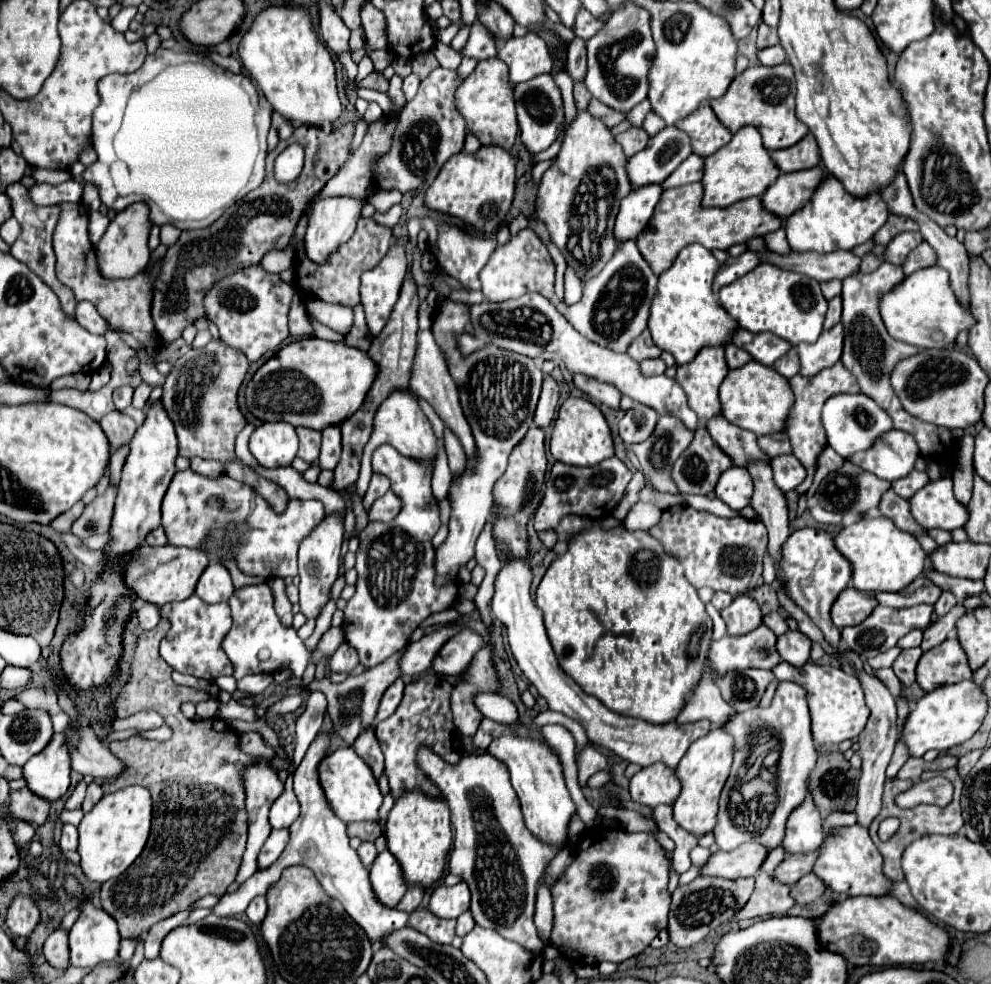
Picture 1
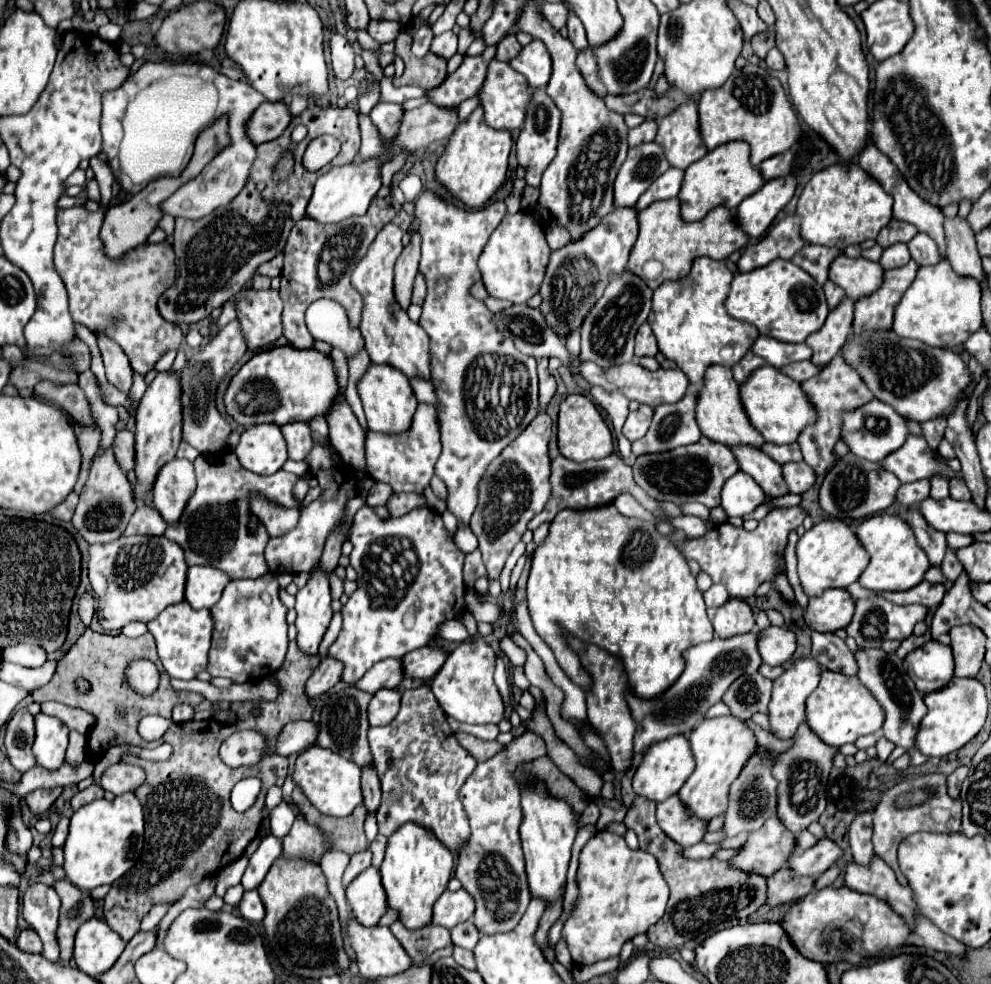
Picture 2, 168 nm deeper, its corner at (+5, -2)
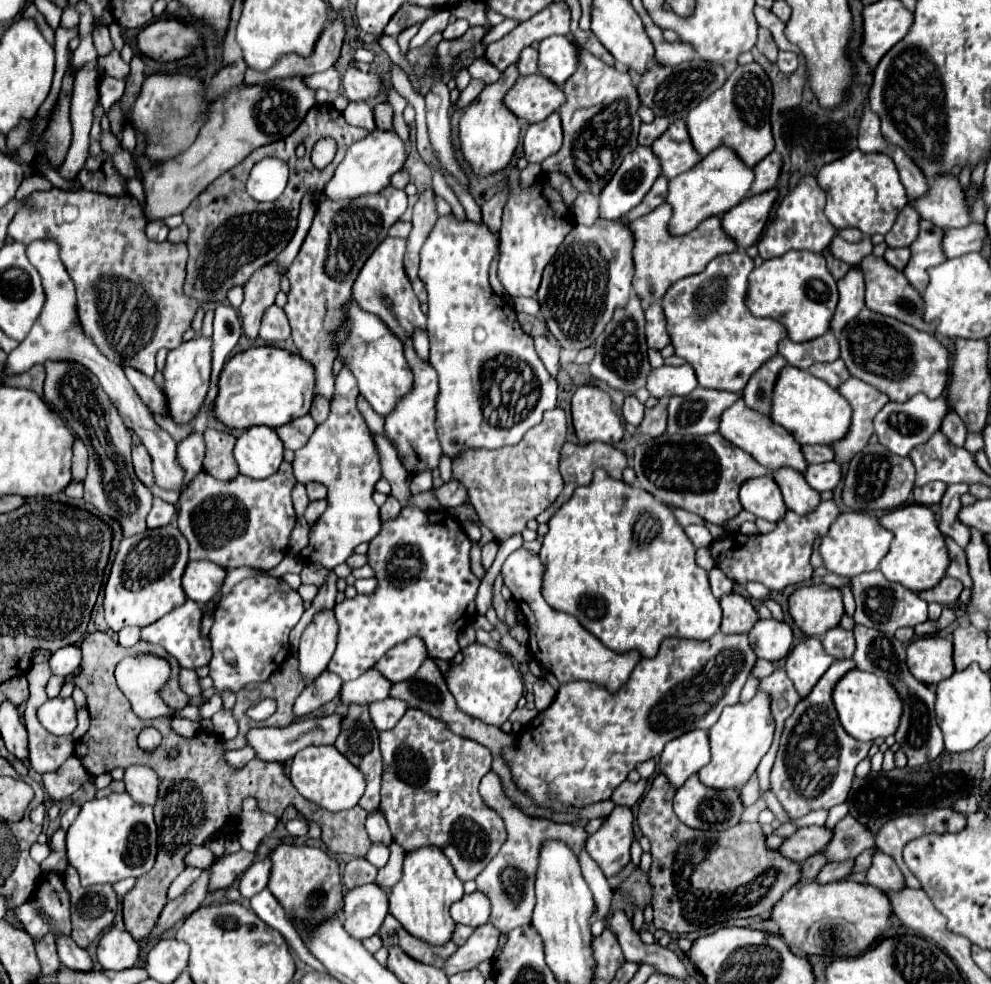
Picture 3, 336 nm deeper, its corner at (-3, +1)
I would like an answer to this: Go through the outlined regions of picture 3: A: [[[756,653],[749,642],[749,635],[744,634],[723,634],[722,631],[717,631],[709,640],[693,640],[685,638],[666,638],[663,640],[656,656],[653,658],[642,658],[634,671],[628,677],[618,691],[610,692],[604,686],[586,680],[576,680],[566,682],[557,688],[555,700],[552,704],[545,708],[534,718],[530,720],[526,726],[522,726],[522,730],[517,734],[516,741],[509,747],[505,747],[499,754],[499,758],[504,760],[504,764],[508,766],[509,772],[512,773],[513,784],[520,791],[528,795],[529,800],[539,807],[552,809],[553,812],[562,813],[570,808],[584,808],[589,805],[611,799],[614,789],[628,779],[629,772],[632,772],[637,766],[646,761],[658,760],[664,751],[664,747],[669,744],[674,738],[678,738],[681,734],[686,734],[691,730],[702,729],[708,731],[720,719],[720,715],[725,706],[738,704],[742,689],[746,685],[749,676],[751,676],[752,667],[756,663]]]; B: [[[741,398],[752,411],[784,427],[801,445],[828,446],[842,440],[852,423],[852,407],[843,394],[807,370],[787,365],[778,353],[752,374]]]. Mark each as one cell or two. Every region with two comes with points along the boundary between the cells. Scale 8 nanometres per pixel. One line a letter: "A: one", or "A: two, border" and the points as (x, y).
A: one
B: two, border (786, 364), (777, 375), (772, 390), (771, 417)

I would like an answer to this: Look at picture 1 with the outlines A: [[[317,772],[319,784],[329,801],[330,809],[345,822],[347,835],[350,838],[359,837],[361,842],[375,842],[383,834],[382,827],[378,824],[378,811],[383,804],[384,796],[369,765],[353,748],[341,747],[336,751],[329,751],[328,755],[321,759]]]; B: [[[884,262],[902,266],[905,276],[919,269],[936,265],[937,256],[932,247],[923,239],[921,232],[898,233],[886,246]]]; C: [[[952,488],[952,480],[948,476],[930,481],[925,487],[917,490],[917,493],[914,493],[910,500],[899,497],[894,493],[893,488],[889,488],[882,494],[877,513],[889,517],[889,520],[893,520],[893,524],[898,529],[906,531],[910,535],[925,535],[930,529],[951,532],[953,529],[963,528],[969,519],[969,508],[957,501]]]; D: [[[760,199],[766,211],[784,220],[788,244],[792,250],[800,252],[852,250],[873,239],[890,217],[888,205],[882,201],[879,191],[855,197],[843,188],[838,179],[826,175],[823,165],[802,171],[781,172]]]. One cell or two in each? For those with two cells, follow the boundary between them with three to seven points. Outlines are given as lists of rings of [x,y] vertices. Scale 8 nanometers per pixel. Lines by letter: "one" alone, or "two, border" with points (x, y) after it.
A: two, border (377, 822), (362, 820), (346, 824)
B: two, border (923, 239), (904, 258), (902, 265)
C: two, border (909, 500), (909, 511), (913, 519), (927, 530)
D: two, border (825, 174), (808, 201), (784, 220)

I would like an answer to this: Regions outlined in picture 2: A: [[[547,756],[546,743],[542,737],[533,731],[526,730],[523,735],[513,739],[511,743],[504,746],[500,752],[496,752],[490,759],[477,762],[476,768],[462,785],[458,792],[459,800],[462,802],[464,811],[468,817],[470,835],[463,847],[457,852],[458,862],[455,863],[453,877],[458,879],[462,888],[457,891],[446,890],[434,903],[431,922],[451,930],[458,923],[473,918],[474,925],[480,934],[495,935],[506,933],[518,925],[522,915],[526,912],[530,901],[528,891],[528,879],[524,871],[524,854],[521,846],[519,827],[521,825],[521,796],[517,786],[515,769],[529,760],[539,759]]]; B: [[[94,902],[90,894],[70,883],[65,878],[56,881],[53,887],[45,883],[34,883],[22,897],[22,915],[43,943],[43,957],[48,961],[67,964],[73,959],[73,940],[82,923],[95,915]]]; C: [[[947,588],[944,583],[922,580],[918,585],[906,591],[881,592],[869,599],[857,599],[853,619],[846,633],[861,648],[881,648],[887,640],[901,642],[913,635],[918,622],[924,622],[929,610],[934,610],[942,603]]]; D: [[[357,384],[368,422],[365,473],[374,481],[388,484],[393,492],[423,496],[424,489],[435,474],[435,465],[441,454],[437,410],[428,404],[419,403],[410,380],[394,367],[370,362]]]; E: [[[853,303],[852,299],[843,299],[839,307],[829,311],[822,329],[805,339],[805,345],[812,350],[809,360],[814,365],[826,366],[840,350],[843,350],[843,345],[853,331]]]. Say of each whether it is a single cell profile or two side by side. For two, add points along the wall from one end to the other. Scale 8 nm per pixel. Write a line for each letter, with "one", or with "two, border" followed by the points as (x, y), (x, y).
A: two, border (462, 888), (474, 901), (473, 917)
B: two, border (53, 887), (60, 901), (54, 934), (59, 961)
C: two, border (877, 594), (895, 604), (919, 603), (929, 609)
D: two, border (419, 403), (413, 414), (410, 428), (406, 432), (386, 434), (368, 430)
E: one

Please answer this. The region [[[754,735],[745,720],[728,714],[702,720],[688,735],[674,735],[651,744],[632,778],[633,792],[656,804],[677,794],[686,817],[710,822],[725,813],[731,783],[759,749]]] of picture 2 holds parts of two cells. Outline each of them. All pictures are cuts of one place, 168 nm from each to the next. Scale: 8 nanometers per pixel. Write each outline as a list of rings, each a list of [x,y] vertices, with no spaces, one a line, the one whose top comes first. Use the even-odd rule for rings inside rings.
[[[732,714],[702,720],[692,732],[689,732],[689,747],[695,768],[677,794],[681,806],[685,807],[686,817],[710,822],[710,819],[725,813],[731,783],[742,772],[748,758],[759,749],[754,735],[745,724],[745,720],[733,717]]]
[[[685,734],[674,735],[664,741],[651,744],[647,752],[634,773],[632,789],[636,796],[644,797],[657,804],[678,794],[686,779],[693,773],[695,761],[689,747],[688,735]]]

